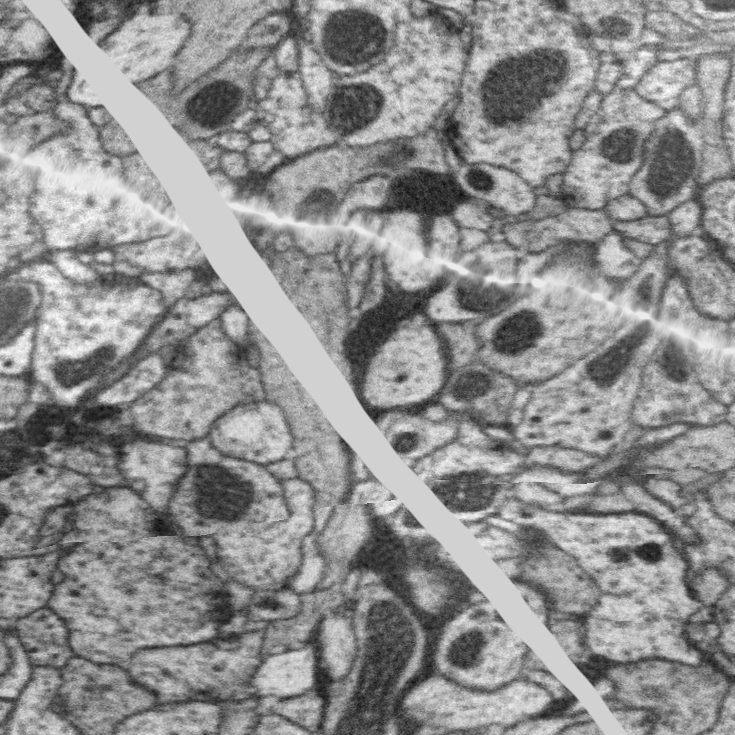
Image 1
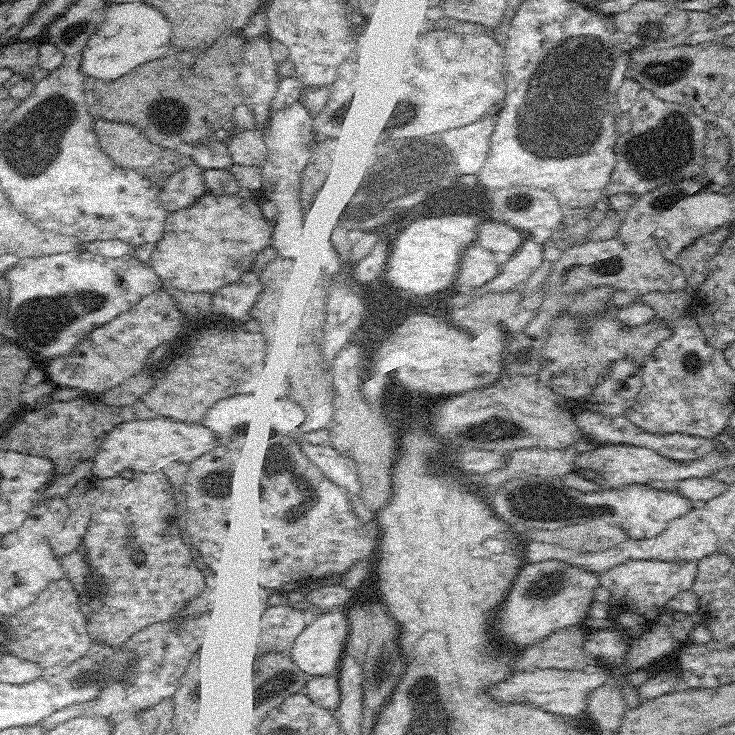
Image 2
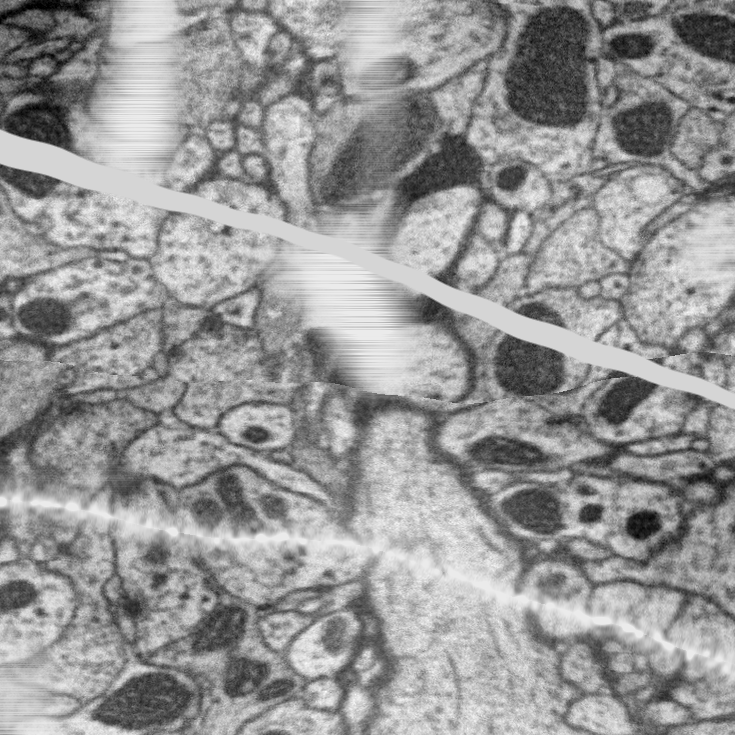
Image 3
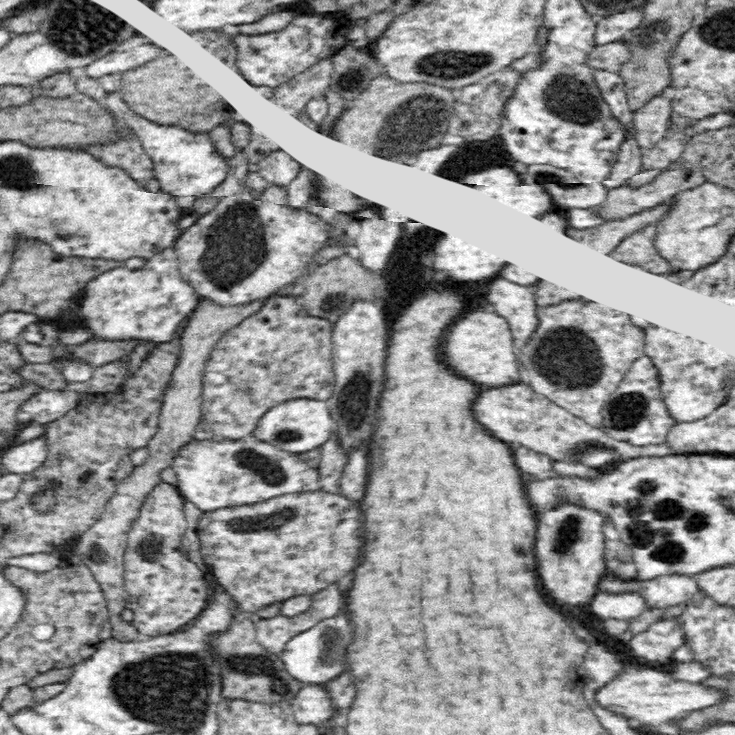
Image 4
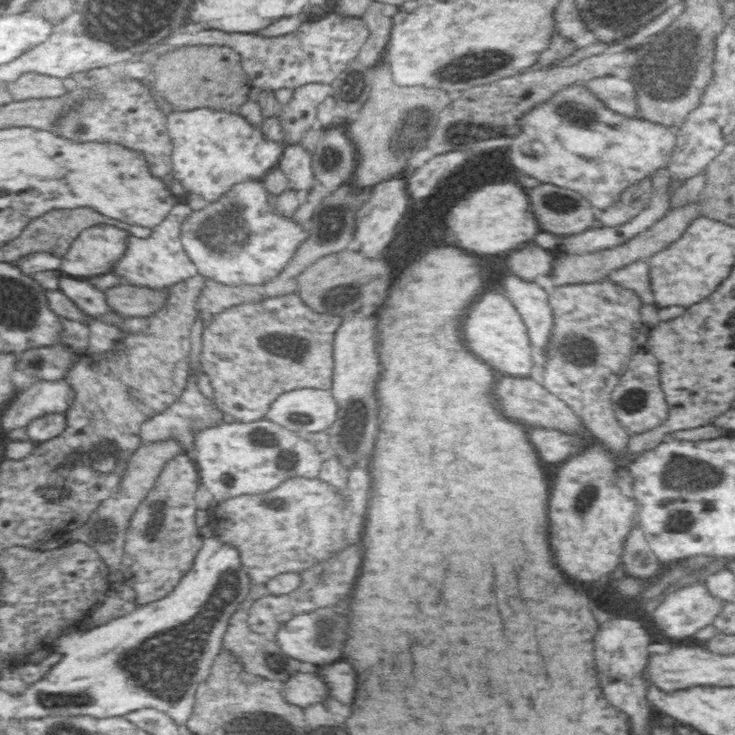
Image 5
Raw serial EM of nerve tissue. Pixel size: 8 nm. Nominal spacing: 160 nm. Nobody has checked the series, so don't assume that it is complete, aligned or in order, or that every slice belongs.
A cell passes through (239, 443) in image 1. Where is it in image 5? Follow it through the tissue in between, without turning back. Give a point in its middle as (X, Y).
(305, 411)

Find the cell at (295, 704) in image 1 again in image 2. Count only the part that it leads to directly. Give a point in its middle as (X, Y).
(326, 692)

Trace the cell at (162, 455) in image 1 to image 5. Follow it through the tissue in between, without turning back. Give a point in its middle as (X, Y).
(233, 458)

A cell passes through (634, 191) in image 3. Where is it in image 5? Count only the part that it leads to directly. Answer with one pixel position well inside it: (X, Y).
(689, 272)

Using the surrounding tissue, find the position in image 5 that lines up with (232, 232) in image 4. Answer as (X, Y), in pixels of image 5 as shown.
(226, 224)

